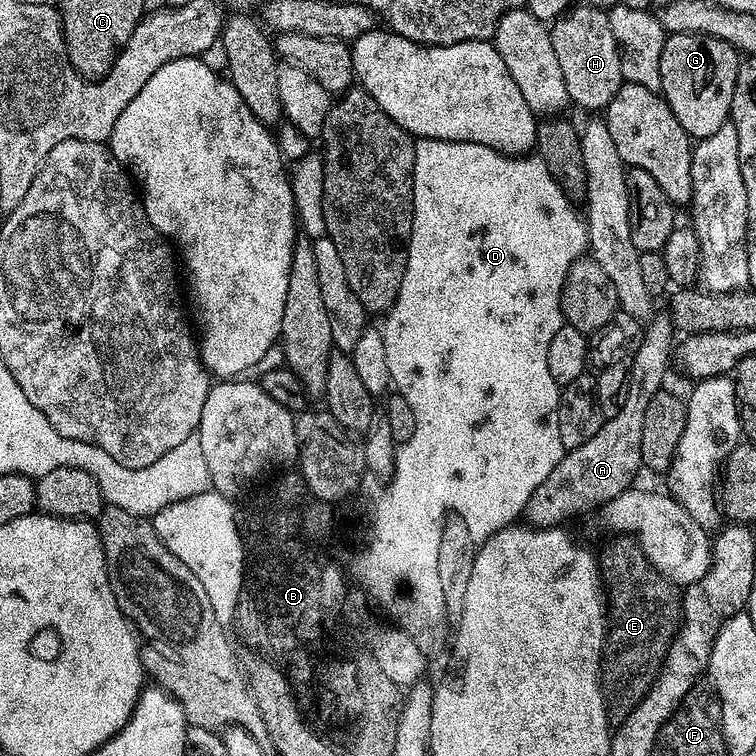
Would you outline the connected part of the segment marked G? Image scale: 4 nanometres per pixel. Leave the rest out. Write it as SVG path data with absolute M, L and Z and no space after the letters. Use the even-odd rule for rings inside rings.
M674 32L665 39L659 91L670 110L674 110L678 126L682 126L693 141L710 138L718 126L729 123L741 63L741 53L722 38L705 36L702 32Z

